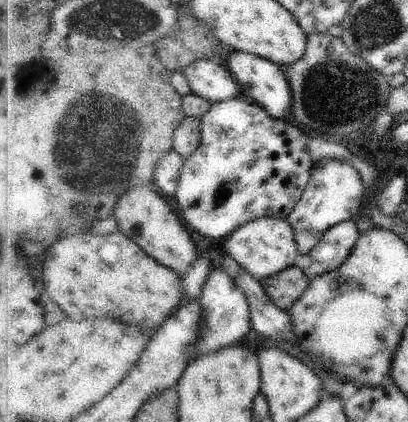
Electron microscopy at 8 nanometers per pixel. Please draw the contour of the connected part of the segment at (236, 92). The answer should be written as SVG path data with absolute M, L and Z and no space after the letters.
M205 58L191 63L185 74L192 93L209 100L213 105L243 96L241 82L226 62Z

